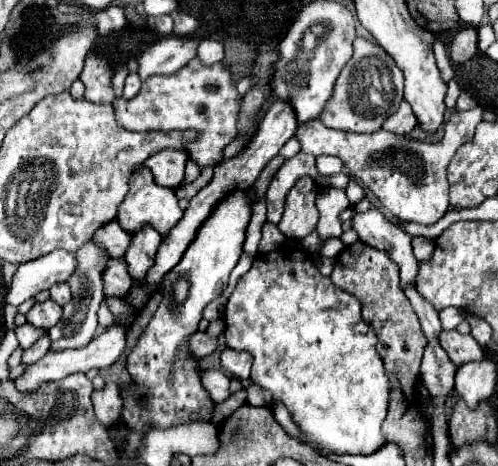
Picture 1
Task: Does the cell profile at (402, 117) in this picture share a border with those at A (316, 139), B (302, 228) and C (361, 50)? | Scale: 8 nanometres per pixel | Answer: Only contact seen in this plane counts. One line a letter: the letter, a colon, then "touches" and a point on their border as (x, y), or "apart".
A: touches (394, 133)
B: apart
C: touches (391, 113)

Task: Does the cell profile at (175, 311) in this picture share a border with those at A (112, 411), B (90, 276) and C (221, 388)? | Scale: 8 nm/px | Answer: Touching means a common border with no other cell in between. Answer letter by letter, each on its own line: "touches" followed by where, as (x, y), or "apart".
A: touches (121, 403)
B: apart
C: touches (206, 388)

